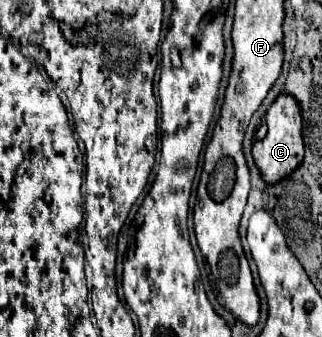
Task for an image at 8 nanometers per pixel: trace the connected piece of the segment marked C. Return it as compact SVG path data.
M279 95L275 103L269 107L265 113L265 123L267 123L267 135L261 141L253 143L253 159L255 165L267 185L275 185L281 179L289 177L303 161L305 155L305 145L303 145L303 135L301 135L301 111L297 101L291 95Z

